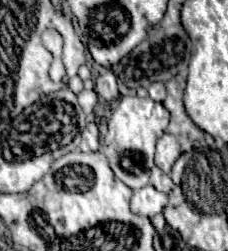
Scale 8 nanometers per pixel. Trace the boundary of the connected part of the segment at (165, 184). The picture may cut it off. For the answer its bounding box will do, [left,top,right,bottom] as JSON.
[149,166,175,194]

